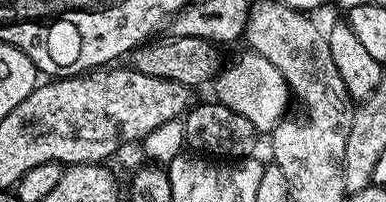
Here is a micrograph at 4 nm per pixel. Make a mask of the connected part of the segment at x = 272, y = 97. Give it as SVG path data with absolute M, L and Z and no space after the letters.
M255 53L246 54L234 59L228 66L223 67L215 77L213 86L217 101L223 102L232 112L240 112L259 132L270 132L282 119L287 117L286 105L292 102L290 85L274 64L271 64Z

